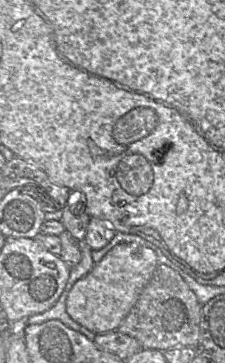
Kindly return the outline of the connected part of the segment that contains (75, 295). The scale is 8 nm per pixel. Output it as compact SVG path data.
M119 243L114 246L92 270L79 279L66 300L69 316L91 332L103 334L117 331L136 304L142 290L158 265L155 252L136 243Z

